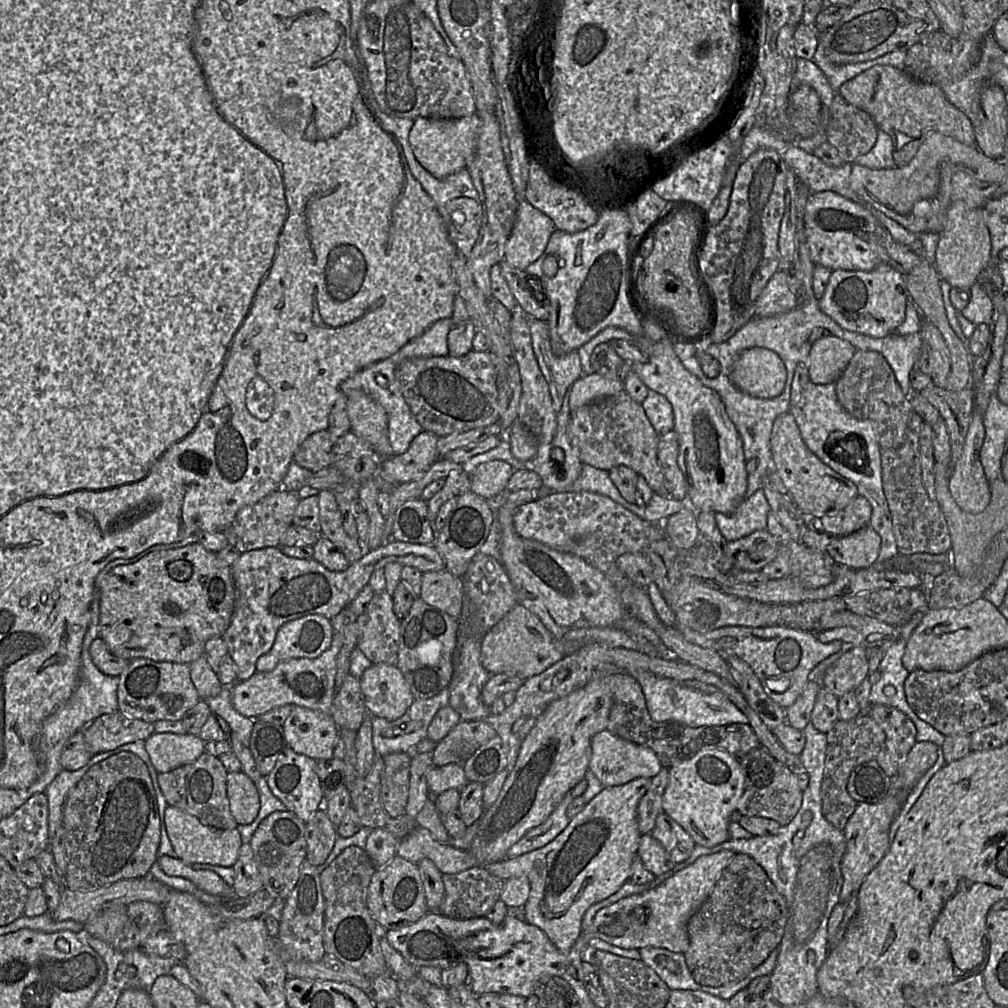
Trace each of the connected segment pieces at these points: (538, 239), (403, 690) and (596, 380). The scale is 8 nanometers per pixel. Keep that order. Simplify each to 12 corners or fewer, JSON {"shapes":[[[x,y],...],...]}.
{"shapes":[[[518,203],[504,261],[525,270],[544,252],[554,222]],[[394,665],[360,677],[368,715],[396,720],[415,700]],[[596,372],[569,388],[571,414],[621,390],[621,377]]]}

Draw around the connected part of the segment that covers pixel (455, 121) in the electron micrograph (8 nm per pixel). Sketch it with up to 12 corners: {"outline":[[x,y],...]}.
{"outline":[[479,117],[416,118],[418,163],[445,178],[470,164]]}

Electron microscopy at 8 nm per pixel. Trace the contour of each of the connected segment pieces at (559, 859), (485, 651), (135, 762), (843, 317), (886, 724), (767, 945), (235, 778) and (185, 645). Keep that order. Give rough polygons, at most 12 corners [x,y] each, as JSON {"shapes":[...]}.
{"shapes":[[[651,778],[603,788],[544,847],[483,866],[526,877],[524,920],[569,951],[629,881]],[[517,604],[481,639],[490,675],[526,680],[581,648]],[[145,762],[92,766],[63,810],[64,887],[147,876],[161,819]],[[889,264],[832,271],[820,310],[882,338],[903,323],[906,277]],[[871,706],[885,733],[875,761],[897,774],[916,741],[916,727],[902,711]],[[735,854],[689,919],[700,985],[735,983],[781,943],[785,896]],[[244,772],[228,773],[227,796],[239,825],[251,824],[260,795]],[[199,542],[112,568],[99,636],[126,660],[190,664],[234,611]]]}

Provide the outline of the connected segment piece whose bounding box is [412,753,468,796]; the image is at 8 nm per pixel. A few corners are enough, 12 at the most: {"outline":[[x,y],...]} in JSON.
{"outline":[[412,753],[433,796],[468,782],[461,764],[437,766]]}

